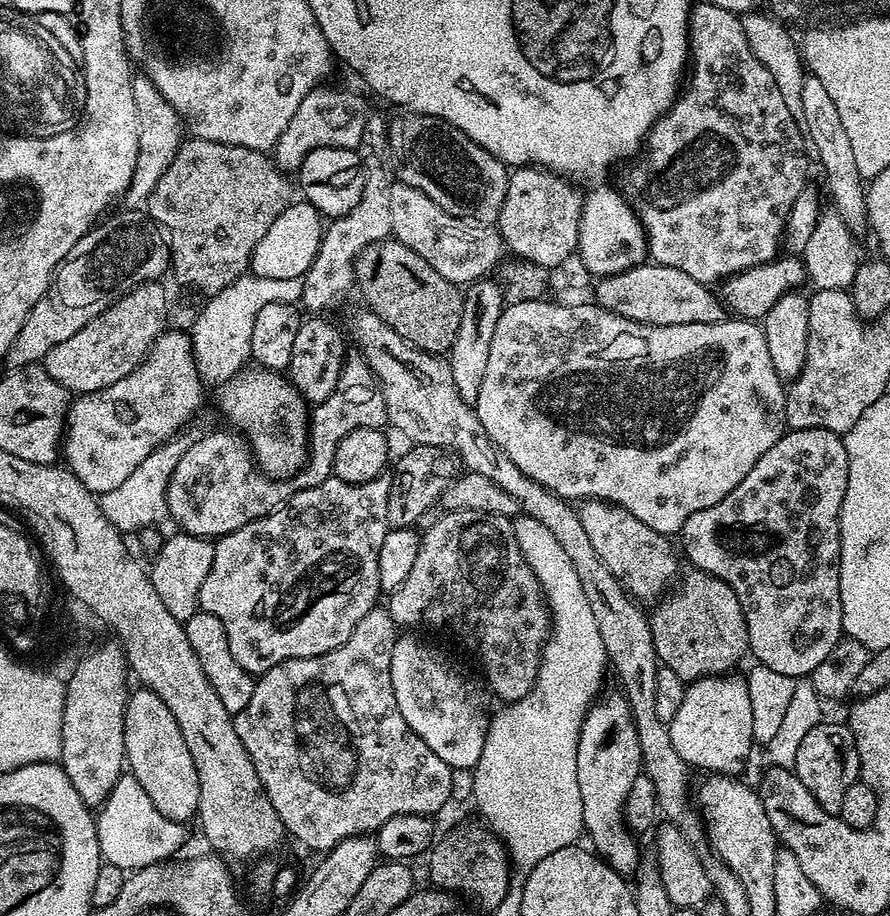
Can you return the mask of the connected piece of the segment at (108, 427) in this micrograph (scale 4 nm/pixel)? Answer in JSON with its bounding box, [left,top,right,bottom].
[62,330,204,494]

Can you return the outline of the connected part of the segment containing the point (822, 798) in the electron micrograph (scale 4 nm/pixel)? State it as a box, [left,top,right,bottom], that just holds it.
[794,722,862,814]

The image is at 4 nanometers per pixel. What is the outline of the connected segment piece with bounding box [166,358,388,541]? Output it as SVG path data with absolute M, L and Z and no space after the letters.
M362 358L345 359L338 386L330 398L315 405L310 412L308 434L308 461L287 480L274 480L256 467L252 453L245 441L235 431L208 432L189 443L186 454L178 458L174 474L166 486L166 516L173 520L179 531L188 536L203 536L215 541L234 530L242 530L246 522L254 522L275 508L286 504L291 496L310 486L322 486L333 479L334 454L338 442L359 428L383 429L388 424L388 411L384 395L376 376Z

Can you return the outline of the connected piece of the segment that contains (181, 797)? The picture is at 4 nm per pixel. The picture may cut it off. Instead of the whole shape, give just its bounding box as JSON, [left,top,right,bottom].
[124,686,200,822]

